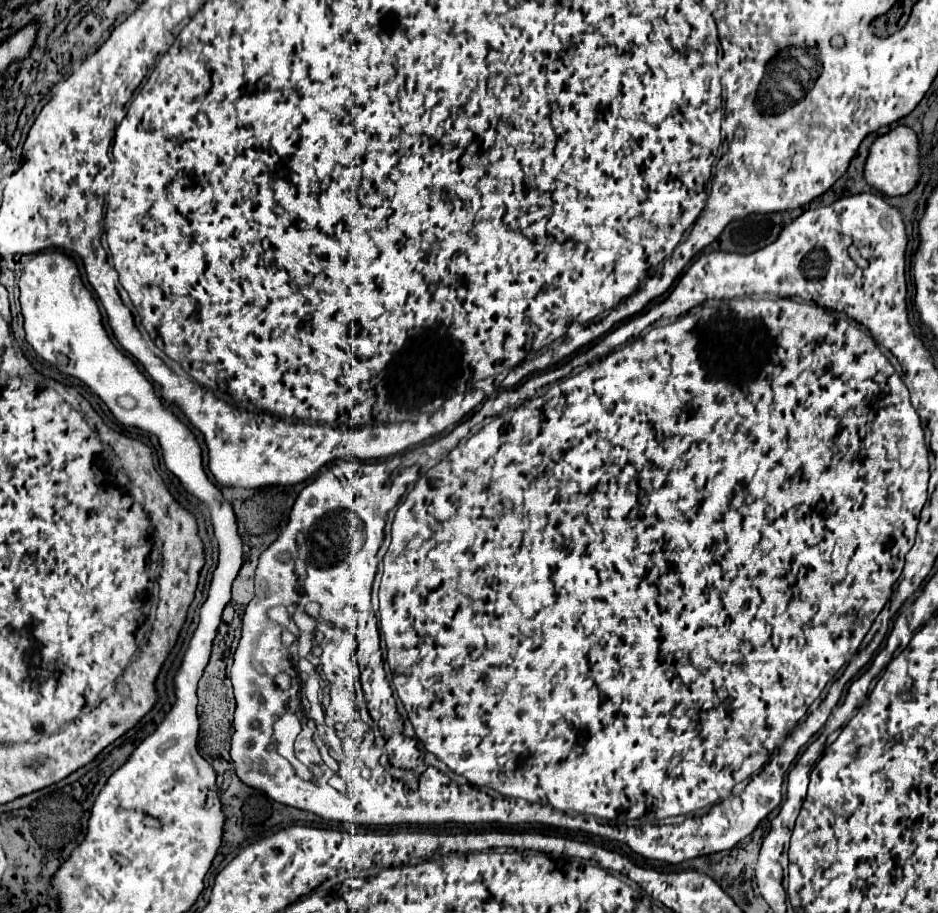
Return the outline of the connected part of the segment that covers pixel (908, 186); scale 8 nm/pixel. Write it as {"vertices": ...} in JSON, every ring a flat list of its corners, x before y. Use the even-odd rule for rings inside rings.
{"vertices":[[898,126,892,132,876,138,876,142,870,148,866,166,864,166,864,176,870,186,874,186,878,192,886,196,902,196,914,190,918,184,922,170,920,170,920,142,918,136,912,128,908,126]]}

